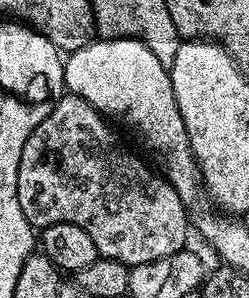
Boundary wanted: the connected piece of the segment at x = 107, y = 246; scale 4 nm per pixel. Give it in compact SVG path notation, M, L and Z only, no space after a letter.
M66 92L57 100L51 115L31 131L19 159L19 207L23 207L23 215L37 231L55 223L75 223L91 235L100 256L130 267L175 255L186 248L189 229L191 233L191 217L185 214L187 203L179 199L179 191L160 172L149 170L131 150L117 145L108 124L112 125L79 95Z

